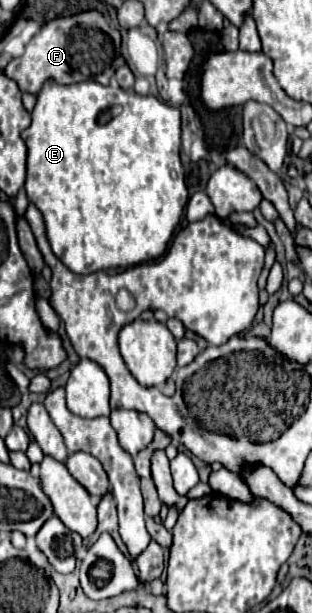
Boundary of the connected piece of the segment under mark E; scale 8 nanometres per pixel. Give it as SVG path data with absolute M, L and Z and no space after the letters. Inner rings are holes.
M47 80L41 92L37 94L37 104L31 114L31 126L21 132L21 138L27 144L27 182L25 182L27 196L41 210L45 224L47 224L47 236L49 236L51 248L55 256L61 262L65 262L69 270L73 270L75 274L93 274L93 272L107 270L107 268L127 268L127 266L151 262L151 260L161 258L161 254L165 254L171 242L171 236L181 220L187 198L189 198L185 176L183 176L183 166L179 160L181 118L175 106L165 104L157 100L155 96L139 96L133 90L111 88L111 86L103 86L97 82L79 82L79 84L63 86L63 84L57 84L55 80Z

